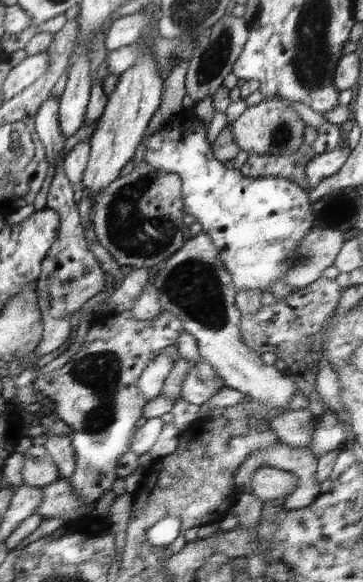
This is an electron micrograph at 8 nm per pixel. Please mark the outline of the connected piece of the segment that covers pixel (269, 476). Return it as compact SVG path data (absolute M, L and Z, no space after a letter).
M263 466L255 470L249 486L259 499L279 499L291 495L296 490L298 477L290 471Z

